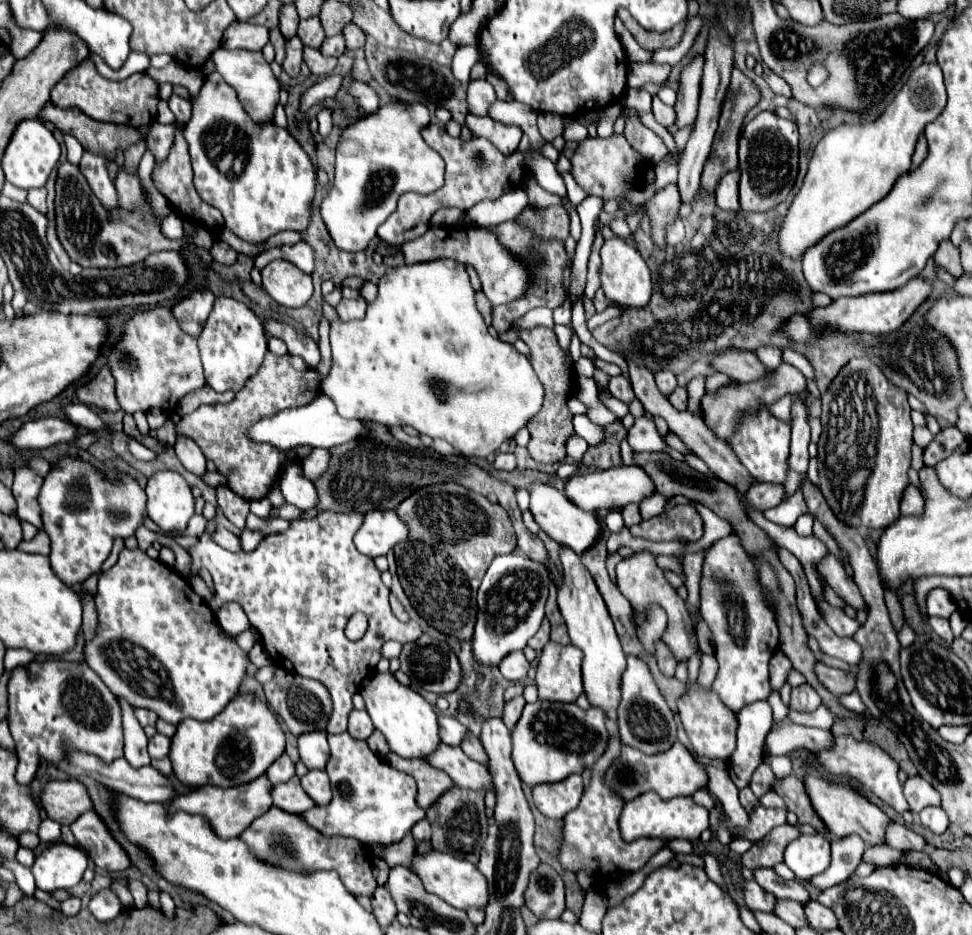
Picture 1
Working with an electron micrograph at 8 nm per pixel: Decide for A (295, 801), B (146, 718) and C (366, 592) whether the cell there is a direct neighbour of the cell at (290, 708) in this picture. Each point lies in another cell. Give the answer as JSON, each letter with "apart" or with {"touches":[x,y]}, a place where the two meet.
{"A":"apart","B":"apart","C":{"touches":[318,681]}}

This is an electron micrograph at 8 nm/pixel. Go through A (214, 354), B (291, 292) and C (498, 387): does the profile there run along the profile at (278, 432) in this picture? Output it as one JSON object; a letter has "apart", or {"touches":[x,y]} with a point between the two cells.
{"A":"apart","B":"apart","C":{"touches":[337,411]}}

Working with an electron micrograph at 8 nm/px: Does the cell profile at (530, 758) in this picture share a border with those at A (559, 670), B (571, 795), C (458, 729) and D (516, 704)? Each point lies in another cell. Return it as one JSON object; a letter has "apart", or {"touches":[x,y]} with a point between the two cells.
{"A":{"touches":[557,701]},"B":{"touches":[557,781]},"C":"apart","D":{"touches":[520,717]}}

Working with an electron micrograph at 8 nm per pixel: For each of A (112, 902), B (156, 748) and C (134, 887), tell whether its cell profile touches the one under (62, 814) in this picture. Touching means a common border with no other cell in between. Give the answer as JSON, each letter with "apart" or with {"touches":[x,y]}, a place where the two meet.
{"A":"apart","B":"apart","C":"apart"}

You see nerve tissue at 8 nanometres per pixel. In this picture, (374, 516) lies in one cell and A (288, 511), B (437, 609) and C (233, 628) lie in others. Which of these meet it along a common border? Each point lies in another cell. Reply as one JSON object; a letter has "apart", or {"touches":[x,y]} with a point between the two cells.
{"A":"apart","B":{"touches":[405,524]},"C":"apart"}

